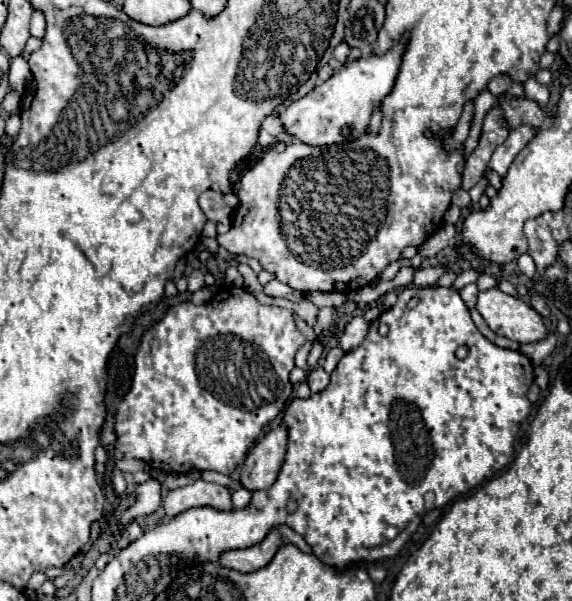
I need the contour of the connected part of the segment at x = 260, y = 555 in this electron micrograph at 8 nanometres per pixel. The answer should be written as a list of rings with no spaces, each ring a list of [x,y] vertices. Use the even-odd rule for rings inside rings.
[[[270,530],[268,538],[264,538],[264,542],[248,548],[248,550],[230,550],[228,554],[224,554],[224,558],[220,558],[220,564],[224,568],[232,568],[238,570],[242,574],[248,572],[256,572],[260,568],[264,568],[276,554],[276,550],[282,546],[282,536],[278,530]]]

